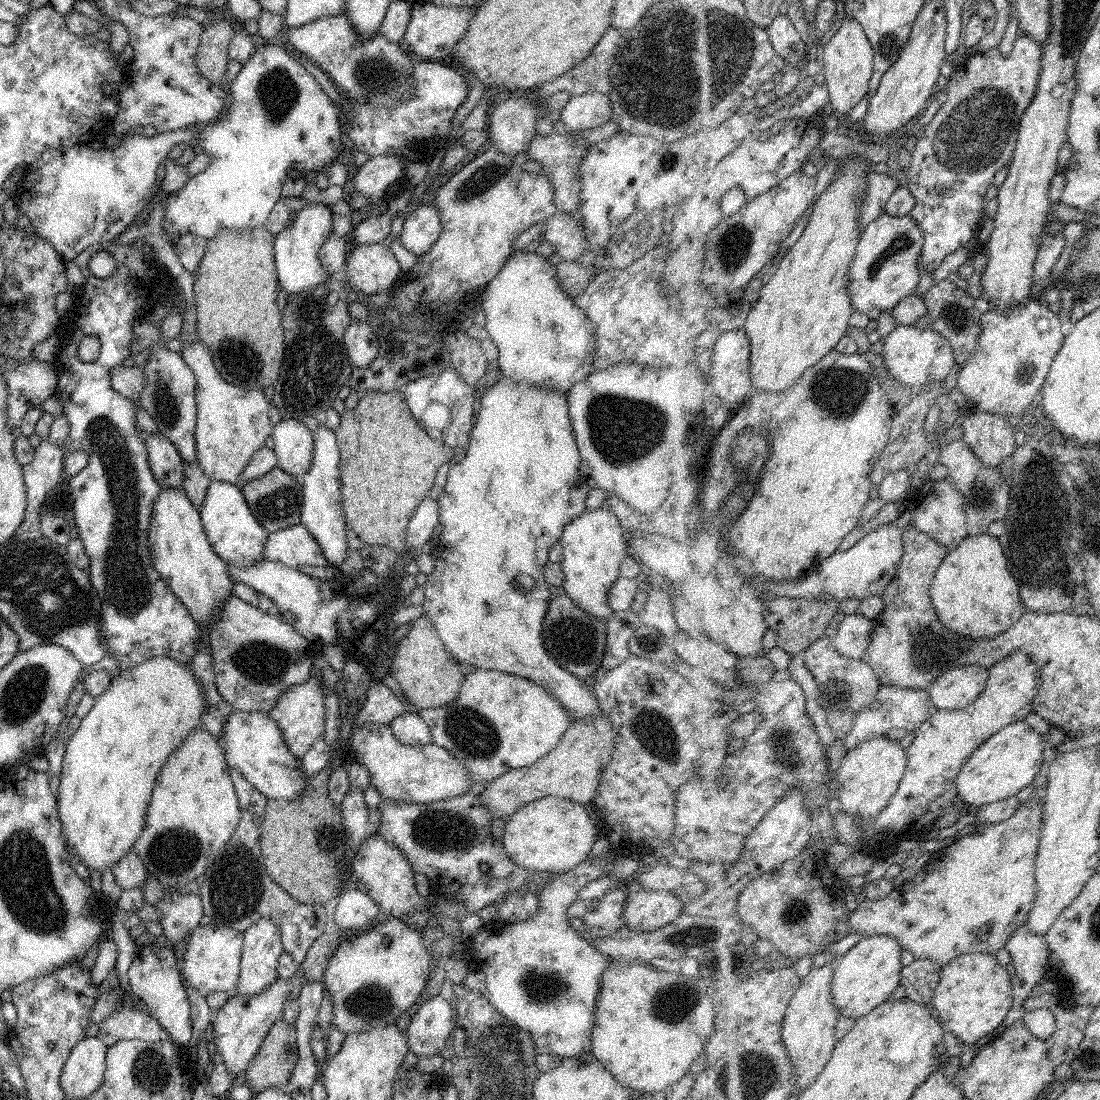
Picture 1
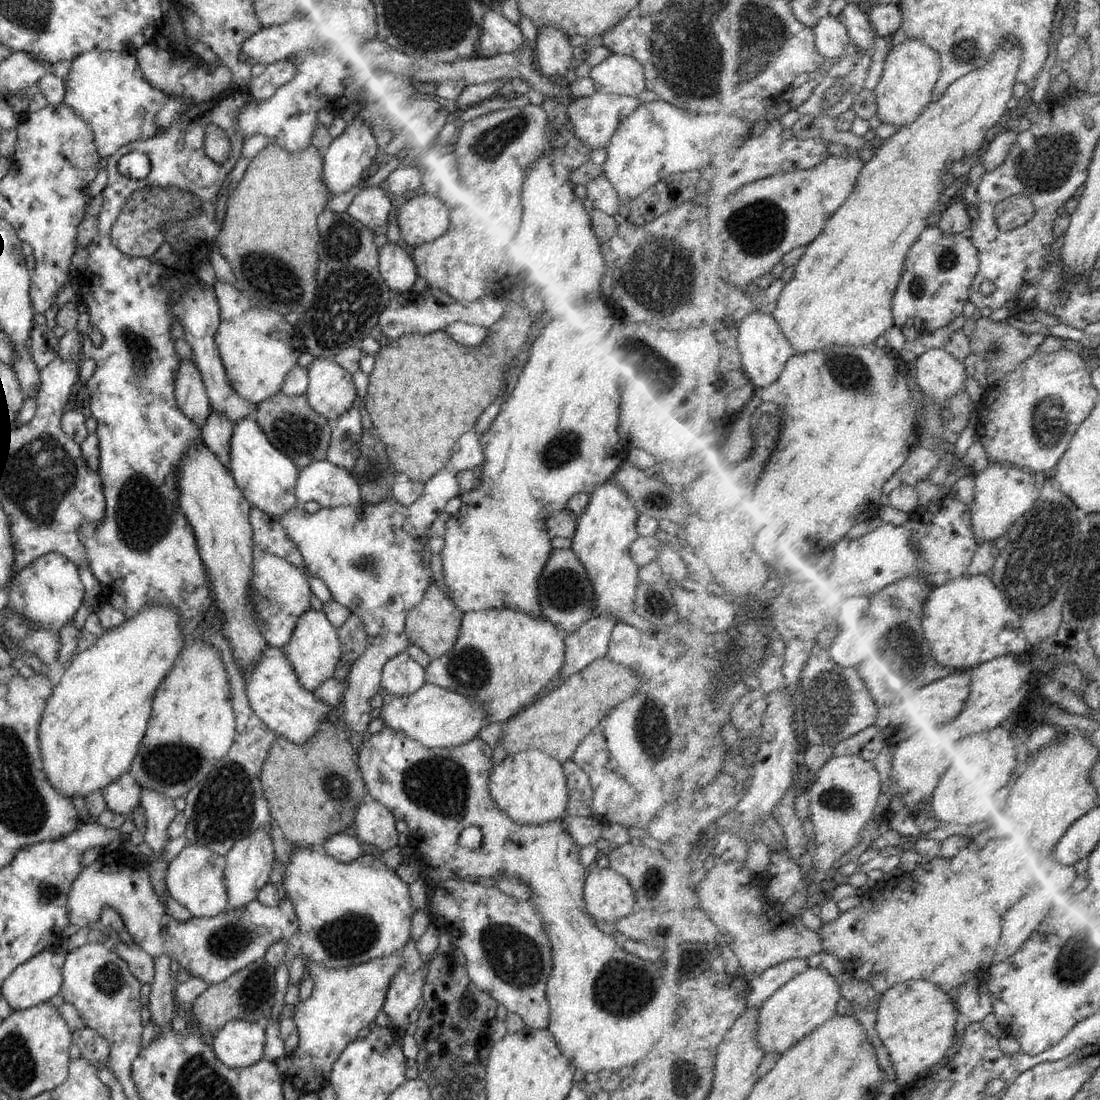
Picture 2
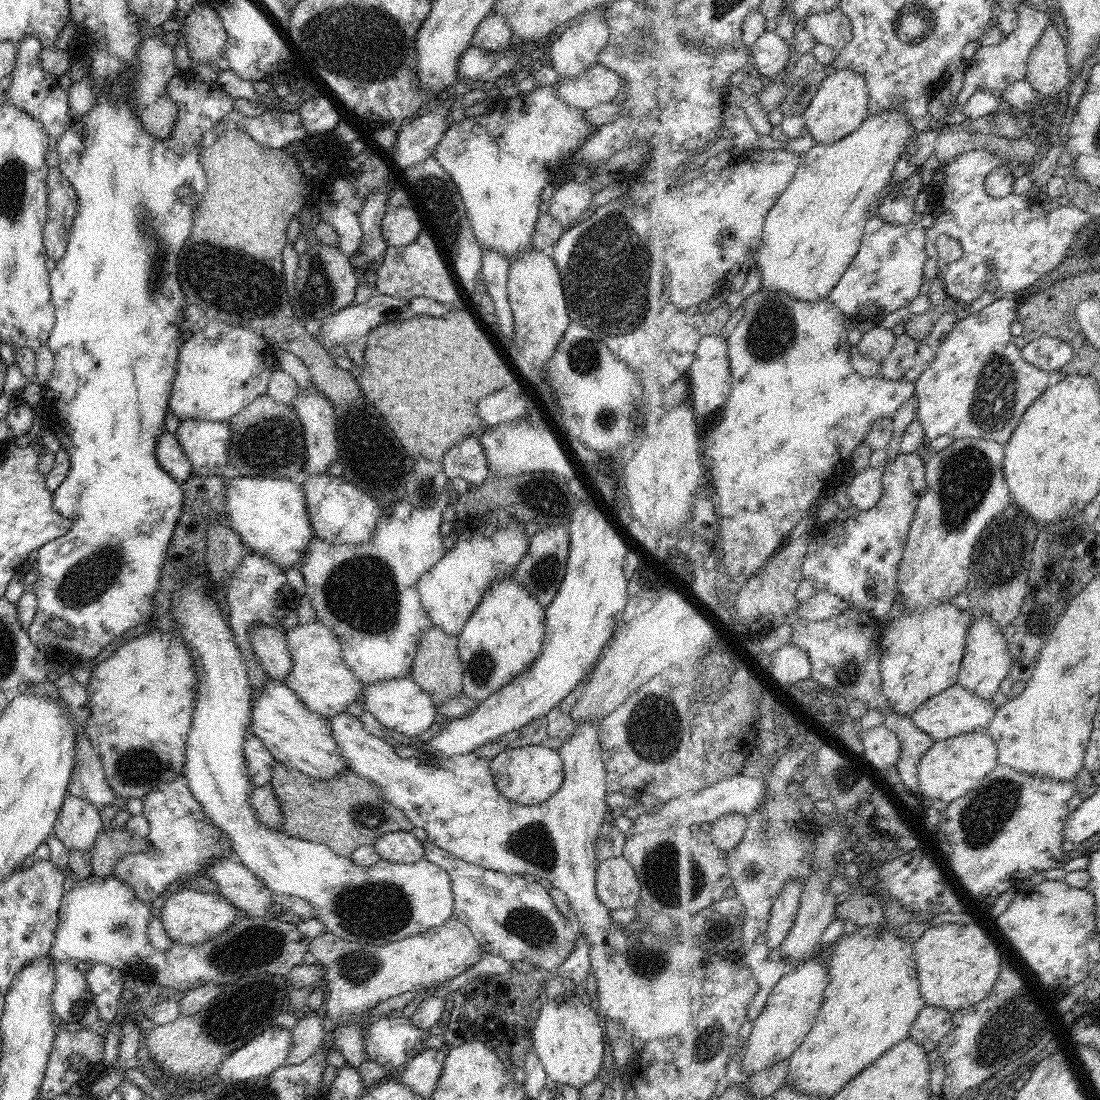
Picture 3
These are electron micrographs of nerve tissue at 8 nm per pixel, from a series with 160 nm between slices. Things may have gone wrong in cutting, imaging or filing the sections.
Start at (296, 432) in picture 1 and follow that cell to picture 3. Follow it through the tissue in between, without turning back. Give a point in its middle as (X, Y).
(316, 412)

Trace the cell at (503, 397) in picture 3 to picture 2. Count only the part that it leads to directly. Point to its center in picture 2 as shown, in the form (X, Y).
(466, 453)

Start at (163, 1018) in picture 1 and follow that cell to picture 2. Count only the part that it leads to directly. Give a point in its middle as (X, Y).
(213, 948)

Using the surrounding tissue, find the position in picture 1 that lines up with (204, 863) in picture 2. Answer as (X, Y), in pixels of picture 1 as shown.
(228, 939)

